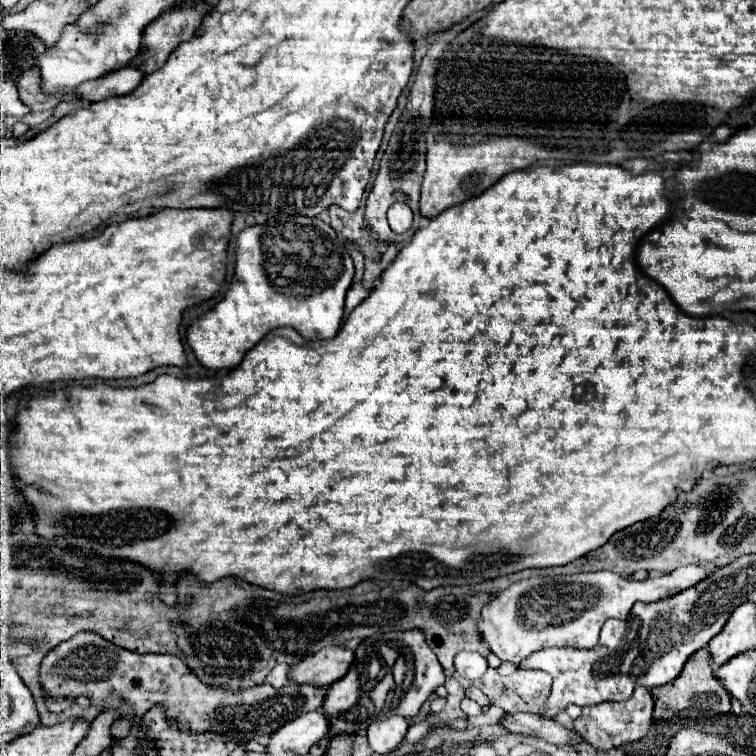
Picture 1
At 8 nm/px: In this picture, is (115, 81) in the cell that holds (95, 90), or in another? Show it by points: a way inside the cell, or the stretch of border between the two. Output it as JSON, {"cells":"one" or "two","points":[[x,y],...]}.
{"cells":"one","points":[[104,84]]}

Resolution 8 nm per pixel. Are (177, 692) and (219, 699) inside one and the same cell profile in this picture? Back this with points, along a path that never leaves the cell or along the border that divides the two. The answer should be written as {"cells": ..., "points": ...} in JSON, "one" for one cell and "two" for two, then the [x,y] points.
{"cells":"one","points":[[198,698]]}

